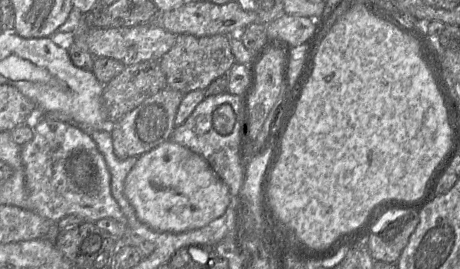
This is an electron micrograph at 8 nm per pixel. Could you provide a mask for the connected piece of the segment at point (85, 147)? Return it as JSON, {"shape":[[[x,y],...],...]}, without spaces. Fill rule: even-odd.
{"shape":[[[40,119],[33,130],[32,140],[21,146],[31,210],[53,223],[71,214],[92,222],[113,218],[126,223],[111,192],[110,171],[92,135],[58,119]]]}

